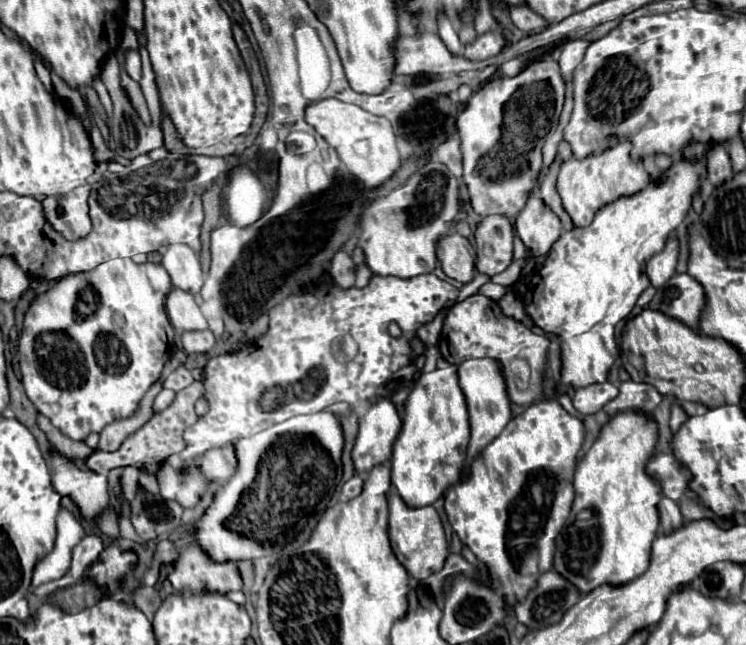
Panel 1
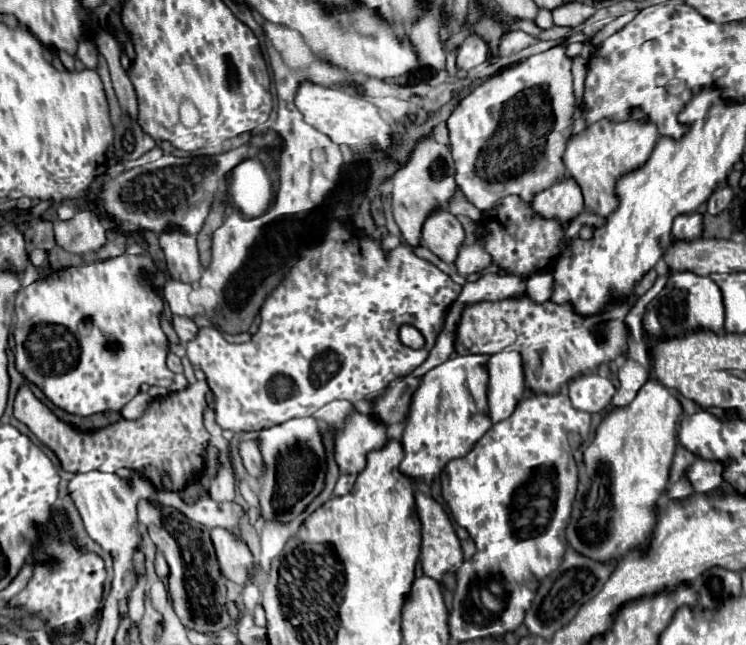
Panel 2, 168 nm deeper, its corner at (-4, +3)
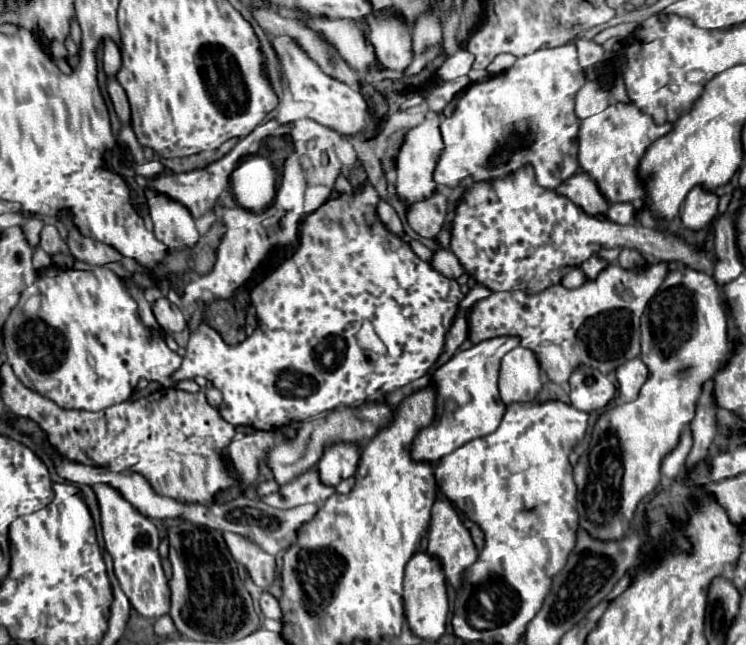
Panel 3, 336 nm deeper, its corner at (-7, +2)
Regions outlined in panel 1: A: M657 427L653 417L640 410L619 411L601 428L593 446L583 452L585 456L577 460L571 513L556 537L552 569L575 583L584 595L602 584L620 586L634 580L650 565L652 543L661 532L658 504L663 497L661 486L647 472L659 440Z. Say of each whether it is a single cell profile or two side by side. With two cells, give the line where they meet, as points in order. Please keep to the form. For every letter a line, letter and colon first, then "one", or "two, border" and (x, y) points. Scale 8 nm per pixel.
A: one

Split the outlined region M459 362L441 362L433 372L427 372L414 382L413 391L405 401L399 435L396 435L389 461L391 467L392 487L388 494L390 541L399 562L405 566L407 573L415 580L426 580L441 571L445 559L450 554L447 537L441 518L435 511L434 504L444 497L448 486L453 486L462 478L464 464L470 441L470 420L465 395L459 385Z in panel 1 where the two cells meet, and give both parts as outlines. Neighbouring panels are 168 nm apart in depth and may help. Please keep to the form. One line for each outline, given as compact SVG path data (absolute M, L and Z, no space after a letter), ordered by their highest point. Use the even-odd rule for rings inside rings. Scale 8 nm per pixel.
M441 362L433 372L427 372L414 382L413 391L405 401L399 435L396 435L389 461L391 483L410 507L430 506L444 497L448 486L462 478L470 441L470 420L465 395L459 385L459 362Z
M394 487L390 488L388 505L391 546L410 577L422 581L441 571L450 551L441 518L435 507L433 505L410 507Z

